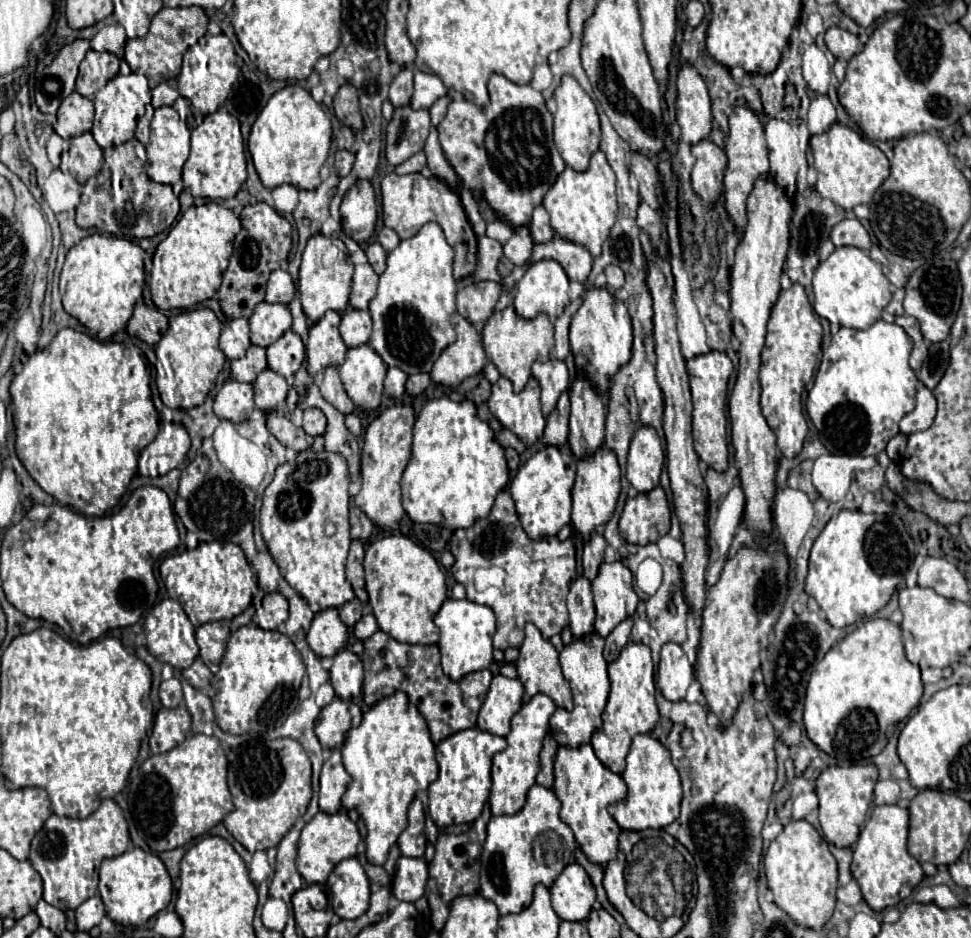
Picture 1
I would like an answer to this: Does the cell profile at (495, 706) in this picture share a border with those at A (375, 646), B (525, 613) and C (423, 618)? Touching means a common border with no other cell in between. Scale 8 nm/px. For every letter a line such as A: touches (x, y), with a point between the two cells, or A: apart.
A: touches (484, 699)
B: apart
C: apart

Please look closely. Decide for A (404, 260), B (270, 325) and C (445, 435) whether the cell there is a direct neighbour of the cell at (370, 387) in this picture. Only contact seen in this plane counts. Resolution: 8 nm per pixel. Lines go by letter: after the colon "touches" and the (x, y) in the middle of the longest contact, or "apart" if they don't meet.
A: touches (378, 354)
B: apart
C: apart

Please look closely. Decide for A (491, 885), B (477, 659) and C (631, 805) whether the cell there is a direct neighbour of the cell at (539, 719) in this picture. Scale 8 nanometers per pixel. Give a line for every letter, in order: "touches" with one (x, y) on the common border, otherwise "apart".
A: touches (519, 809)
B: apart
C: apart

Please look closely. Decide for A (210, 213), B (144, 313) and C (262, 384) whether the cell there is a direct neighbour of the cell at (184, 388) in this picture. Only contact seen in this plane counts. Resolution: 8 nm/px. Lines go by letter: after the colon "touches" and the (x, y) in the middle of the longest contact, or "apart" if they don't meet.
A: touches (192, 308)
B: touches (164, 333)
C: apart

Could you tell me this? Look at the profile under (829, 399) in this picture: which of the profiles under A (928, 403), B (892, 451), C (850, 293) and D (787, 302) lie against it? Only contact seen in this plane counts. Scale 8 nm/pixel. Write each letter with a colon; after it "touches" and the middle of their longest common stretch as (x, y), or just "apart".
A: touches (909, 411)
B: touches (889, 440)
C: touches (864, 328)
D: touches (815, 371)

